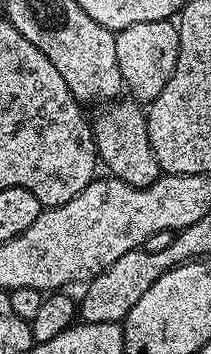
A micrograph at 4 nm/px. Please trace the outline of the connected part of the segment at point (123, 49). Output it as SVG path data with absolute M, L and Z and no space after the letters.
M150 20L146 24L130 24L130 28L116 34L118 68L122 72L124 90L141 104L151 104L158 92L166 88L166 80L178 64L180 32L175 21Z

